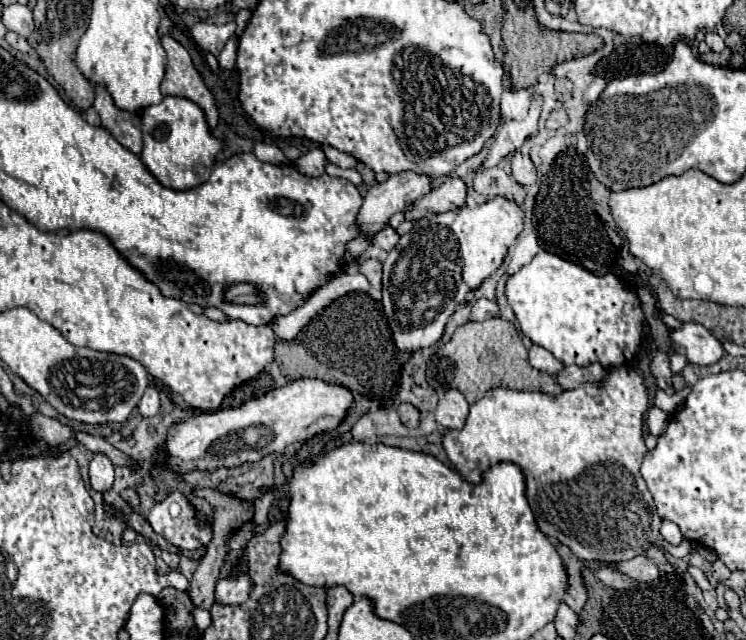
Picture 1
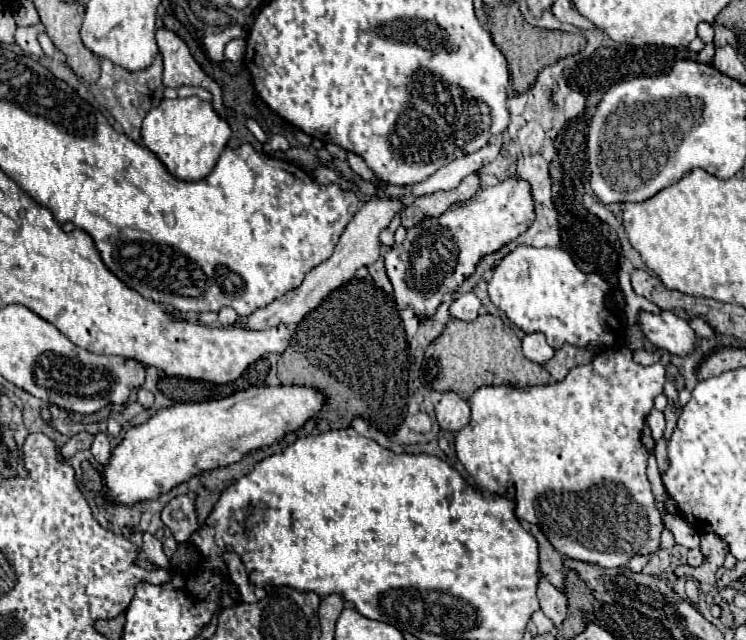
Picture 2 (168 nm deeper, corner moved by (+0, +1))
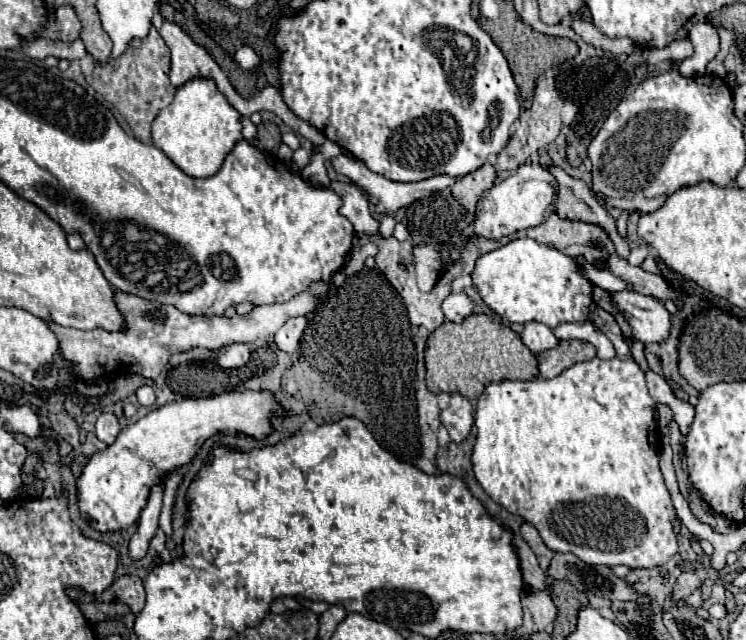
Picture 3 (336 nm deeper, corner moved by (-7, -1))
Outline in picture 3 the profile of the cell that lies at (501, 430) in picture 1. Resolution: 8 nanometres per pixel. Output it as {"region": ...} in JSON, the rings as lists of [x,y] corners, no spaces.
{"region":[[[592,358],[588,362],[578,362],[562,376],[556,376],[552,380],[536,378],[532,382],[512,382],[504,380],[498,384],[488,384],[482,396],[478,398],[478,410],[476,410],[476,448],[472,452],[472,466],[476,480],[484,488],[484,492],[498,504],[502,504],[508,512],[522,516],[528,524],[536,526],[540,530],[540,536],[544,544],[554,550],[554,552],[572,552],[576,554],[582,562],[598,566],[630,566],[630,568],[654,568],[662,566],[668,562],[676,552],[676,534],[672,530],[672,524],[676,520],[676,510],[672,506],[670,492],[664,484],[662,472],[658,468],[658,424],[656,421],[656,402],[648,392],[646,376],[634,362],[634,358],[620,360],[610,358],[610,360],[600,360]]]}

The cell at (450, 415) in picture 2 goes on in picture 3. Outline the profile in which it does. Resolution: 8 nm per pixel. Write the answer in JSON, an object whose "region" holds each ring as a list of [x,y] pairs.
{"region":[[[452,394],[450,396],[450,406],[446,410],[442,410],[440,420],[442,426],[448,430],[450,440],[454,442],[462,442],[466,440],[466,436],[470,434],[472,426],[474,426],[474,406],[470,404],[470,400],[462,394]]]}

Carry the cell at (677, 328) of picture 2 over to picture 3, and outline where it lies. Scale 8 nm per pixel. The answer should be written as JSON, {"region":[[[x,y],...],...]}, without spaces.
{"region":[[[616,292],[612,294],[612,298],[632,326],[634,338],[638,338],[642,344],[662,344],[668,340],[672,316],[662,302],[650,296],[642,296],[638,292]]]}

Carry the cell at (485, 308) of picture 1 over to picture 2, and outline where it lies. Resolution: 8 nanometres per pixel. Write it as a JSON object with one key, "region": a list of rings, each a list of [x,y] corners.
{"region":[[[467,292],[463,296],[459,296],[457,300],[451,302],[449,306],[449,314],[457,320],[475,320],[481,312],[481,302],[475,294]]]}

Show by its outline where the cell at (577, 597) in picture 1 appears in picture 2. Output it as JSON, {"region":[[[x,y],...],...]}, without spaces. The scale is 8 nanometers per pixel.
{"region":[[[531,524],[529,532],[539,544],[539,570],[557,590],[563,590],[563,580],[565,580],[563,556],[549,544],[549,540],[543,536],[543,532],[535,524]]]}

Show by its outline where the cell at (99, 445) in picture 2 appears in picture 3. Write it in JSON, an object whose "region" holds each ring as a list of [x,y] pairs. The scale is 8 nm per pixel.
{"region":[[[100,414],[98,422],[96,422],[96,436],[98,436],[98,440],[102,440],[106,446],[110,446],[110,444],[114,444],[118,432],[120,432],[118,418],[114,414]]]}

